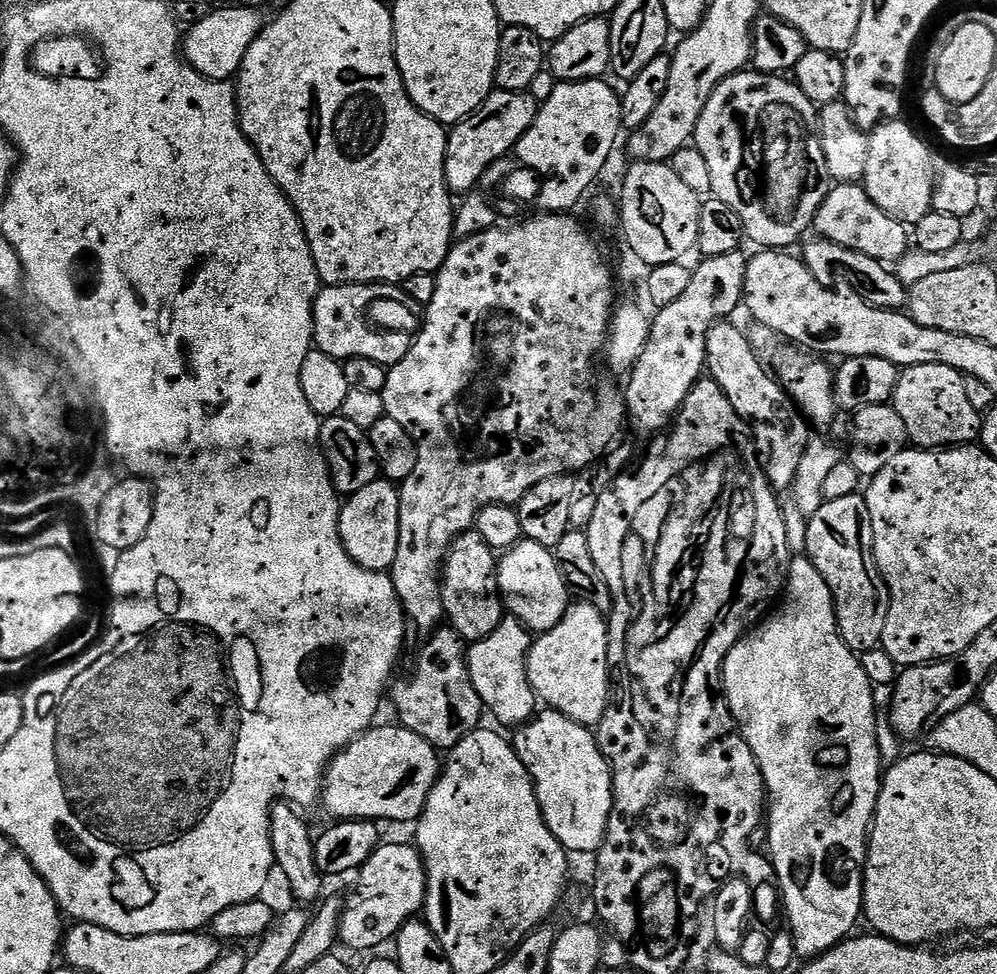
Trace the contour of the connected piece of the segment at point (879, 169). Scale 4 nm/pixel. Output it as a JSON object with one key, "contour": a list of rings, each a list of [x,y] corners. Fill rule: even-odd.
{"contour":[[[900,118],[885,120],[868,136],[868,157],[862,187],[866,194],[870,194],[878,210],[890,214],[890,218],[900,224],[915,226],[932,211],[938,163],[932,157],[927,142],[902,121]]]}

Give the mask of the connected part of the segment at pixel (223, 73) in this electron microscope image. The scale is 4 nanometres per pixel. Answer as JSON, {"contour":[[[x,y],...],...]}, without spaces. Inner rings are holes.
{"contour":[[[217,7],[202,22],[187,29],[182,40],[182,55],[204,79],[231,81],[239,73],[246,52],[258,38],[261,27],[262,19],[256,8]]]}

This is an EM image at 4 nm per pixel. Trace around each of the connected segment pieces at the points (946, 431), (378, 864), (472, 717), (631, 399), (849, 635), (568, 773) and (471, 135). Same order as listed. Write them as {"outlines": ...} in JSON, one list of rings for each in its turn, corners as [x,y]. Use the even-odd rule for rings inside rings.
{"outlines":[[[[914,366],[900,372],[900,381],[896,384],[896,392],[891,403],[908,431],[908,439],[921,450],[948,450],[953,446],[968,446],[980,438],[981,413],[970,406],[970,398],[966,398],[964,377],[958,370],[950,370],[950,366]]],[[[387,842],[376,847],[372,857],[358,869],[356,878],[356,889],[344,900],[339,943],[356,952],[364,952],[387,940],[389,943],[402,925],[423,909],[428,879],[424,873],[424,860],[415,846]]],[[[444,626],[433,631],[425,640],[428,641],[424,649],[416,656],[412,677],[409,680],[397,679],[391,685],[390,700],[392,696],[396,712],[400,715],[399,723],[403,727],[426,738],[426,742],[430,742],[437,750],[451,750],[458,742],[462,742],[462,738],[481,727],[480,715],[485,715],[486,709],[478,698],[478,690],[474,690],[472,685],[466,644],[460,635],[451,627]]],[[[737,250],[730,254],[718,254],[701,259],[700,265],[695,265],[692,281],[686,294],[678,298],[678,302],[670,302],[670,306],[659,309],[655,313],[648,329],[648,341],[638,358],[638,362],[632,367],[628,380],[628,392],[623,393],[626,405],[626,416],[640,432],[660,432],[673,423],[674,417],[679,412],[686,394],[701,379],[706,368],[706,338],[715,324],[727,321],[728,316],[737,307],[741,307],[744,299],[744,279],[746,278],[746,266],[749,257],[743,256],[743,251]]],[[[857,494],[846,498],[825,500],[822,507],[813,516],[807,517],[808,550],[807,557],[814,562],[816,569],[826,578],[826,586],[830,586],[832,600],[836,603],[836,625],[840,628],[840,636],[844,645],[859,654],[877,647],[882,638],[882,630],[886,626],[888,613],[888,585],[884,583],[882,574],[872,556],[872,523],[867,499]]],[[[544,710],[515,736],[516,753],[532,778],[540,812],[554,838],[572,854],[599,852],[612,813],[612,769],[600,753],[595,735],[560,712]]],[[[494,90],[484,104],[448,132],[446,150],[446,182],[453,194],[467,194],[479,185],[482,174],[498,158],[509,155],[518,141],[536,121],[538,105],[528,92],[502,92]],[[460,192],[460,193],[459,193]]]]}

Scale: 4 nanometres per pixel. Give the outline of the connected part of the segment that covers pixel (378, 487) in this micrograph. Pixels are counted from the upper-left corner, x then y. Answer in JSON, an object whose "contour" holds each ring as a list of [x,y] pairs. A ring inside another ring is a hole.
{"contour":[[[377,478],[343,501],[340,537],[350,559],[371,572],[388,572],[398,555],[400,533],[400,489],[393,481]]]}

